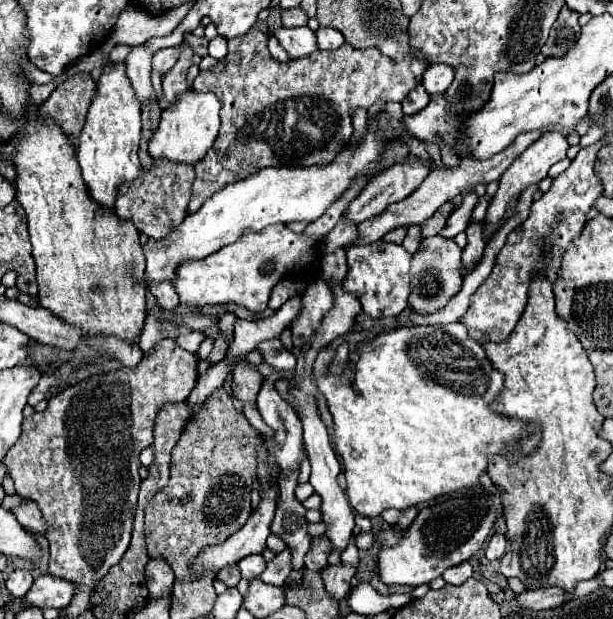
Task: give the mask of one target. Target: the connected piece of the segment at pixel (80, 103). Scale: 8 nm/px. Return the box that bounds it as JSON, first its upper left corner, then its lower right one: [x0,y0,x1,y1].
[40,74,96,144]

